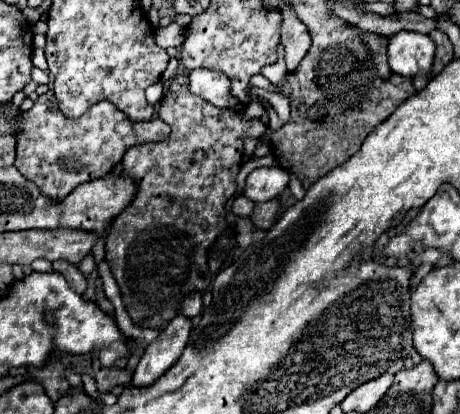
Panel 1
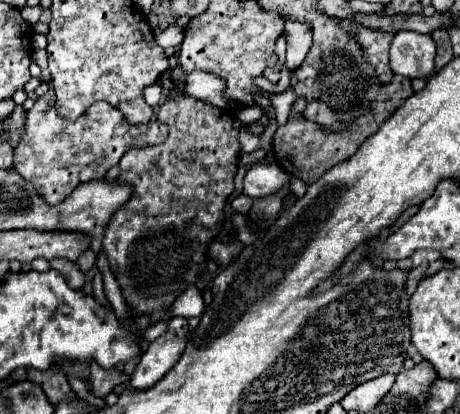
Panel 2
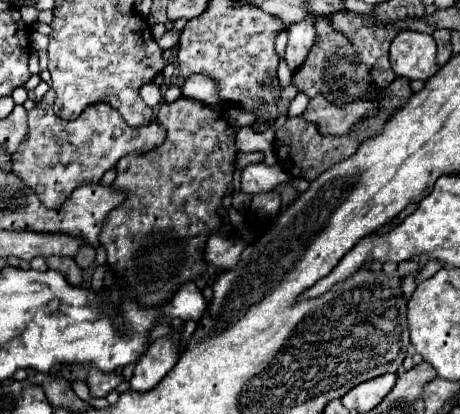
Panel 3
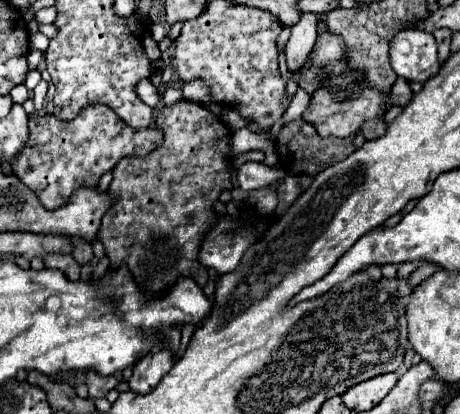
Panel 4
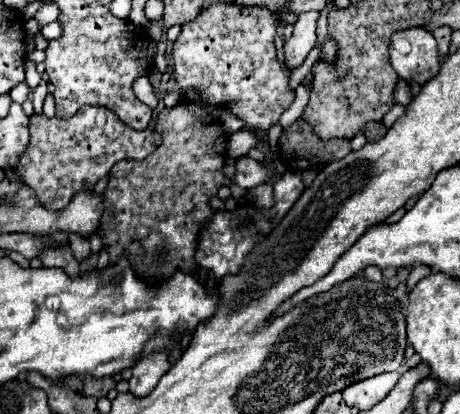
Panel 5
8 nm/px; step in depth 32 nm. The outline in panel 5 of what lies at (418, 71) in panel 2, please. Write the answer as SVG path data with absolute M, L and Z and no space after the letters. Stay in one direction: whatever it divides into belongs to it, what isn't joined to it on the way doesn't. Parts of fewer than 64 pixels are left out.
M424 28L396 32L390 40L390 64L406 82L426 84L440 70L434 36Z

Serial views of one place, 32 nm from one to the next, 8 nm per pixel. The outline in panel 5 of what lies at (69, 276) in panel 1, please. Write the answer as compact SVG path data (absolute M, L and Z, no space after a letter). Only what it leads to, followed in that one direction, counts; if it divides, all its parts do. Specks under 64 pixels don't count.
M68 246L44 250L44 252L40 254L40 260L42 260L44 266L56 266L56 268L62 268L62 270L68 272L70 276L78 276L78 274L80 274L80 264L76 262L76 258L74 258L72 252L68 250Z

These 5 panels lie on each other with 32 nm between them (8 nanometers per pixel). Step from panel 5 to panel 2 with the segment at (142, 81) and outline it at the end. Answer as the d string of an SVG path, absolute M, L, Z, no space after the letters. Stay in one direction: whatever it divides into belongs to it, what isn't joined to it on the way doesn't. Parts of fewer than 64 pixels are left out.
M160 84L148 86L148 88L144 90L144 98L146 98L146 102L148 102L150 106L156 106L156 104L160 102L160 98L162 98L162 86L160 86Z

